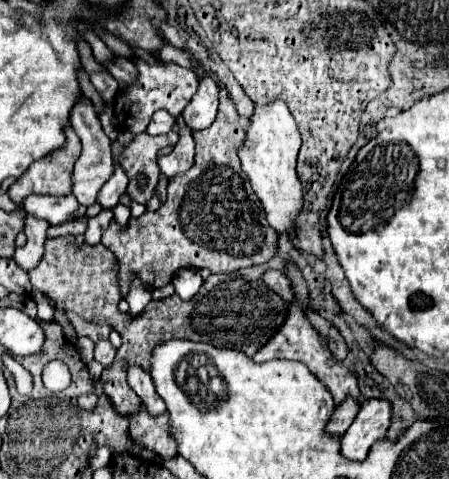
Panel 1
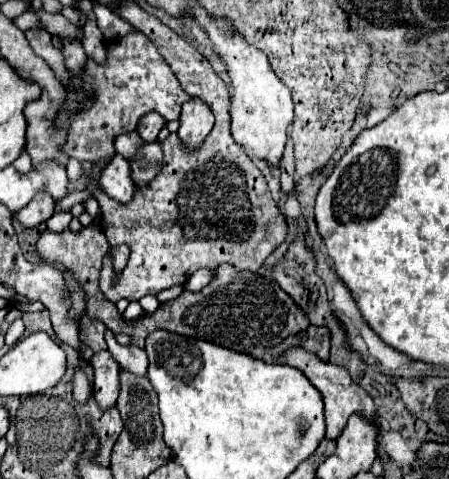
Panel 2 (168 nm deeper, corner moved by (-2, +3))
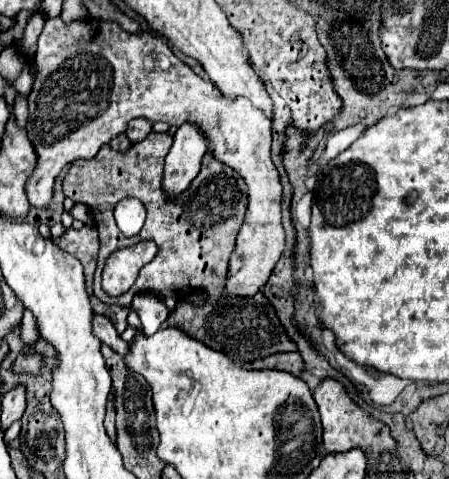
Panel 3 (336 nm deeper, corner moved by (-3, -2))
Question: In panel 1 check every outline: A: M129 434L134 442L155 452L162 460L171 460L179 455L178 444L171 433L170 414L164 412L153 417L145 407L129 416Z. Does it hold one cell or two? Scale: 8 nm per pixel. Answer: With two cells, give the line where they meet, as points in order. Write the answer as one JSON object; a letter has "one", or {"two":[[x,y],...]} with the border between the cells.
{"A":"one"}

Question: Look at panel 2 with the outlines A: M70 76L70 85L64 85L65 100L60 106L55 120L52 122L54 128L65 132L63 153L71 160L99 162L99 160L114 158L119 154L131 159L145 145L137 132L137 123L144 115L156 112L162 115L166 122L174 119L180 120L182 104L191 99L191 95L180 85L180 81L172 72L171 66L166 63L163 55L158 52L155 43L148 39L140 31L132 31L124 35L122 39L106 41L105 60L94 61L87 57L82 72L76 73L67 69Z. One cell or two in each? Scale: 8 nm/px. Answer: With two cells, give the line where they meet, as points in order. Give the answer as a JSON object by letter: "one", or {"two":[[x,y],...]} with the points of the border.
{"A":{"two":[[136,130],[120,134],[114,140],[114,150],[117,153]]}}

